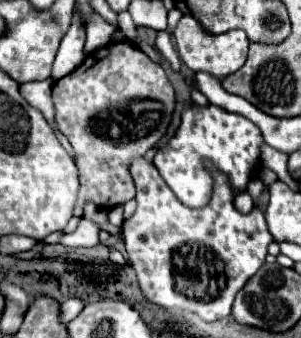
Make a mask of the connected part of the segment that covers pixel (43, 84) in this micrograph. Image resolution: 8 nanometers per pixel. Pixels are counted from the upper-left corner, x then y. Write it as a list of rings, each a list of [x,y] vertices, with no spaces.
[[[46,79],[46,81],[32,81],[32,83],[24,83],[24,85],[20,85],[20,91],[22,91],[22,95],[26,97],[26,101],[30,101],[32,105],[36,105],[36,107],[40,107],[40,111],[44,113],[44,117],[48,119],[48,123],[52,125],[52,129],[54,129],[54,133],[58,135],[58,139],[60,139],[60,143],[68,149],[68,153],[72,155],[72,151],[70,151],[70,145],[66,143],[66,139],[56,131],[56,127],[54,127],[54,107],[52,107],[52,95],[50,95],[50,89],[52,89],[52,79]]]

